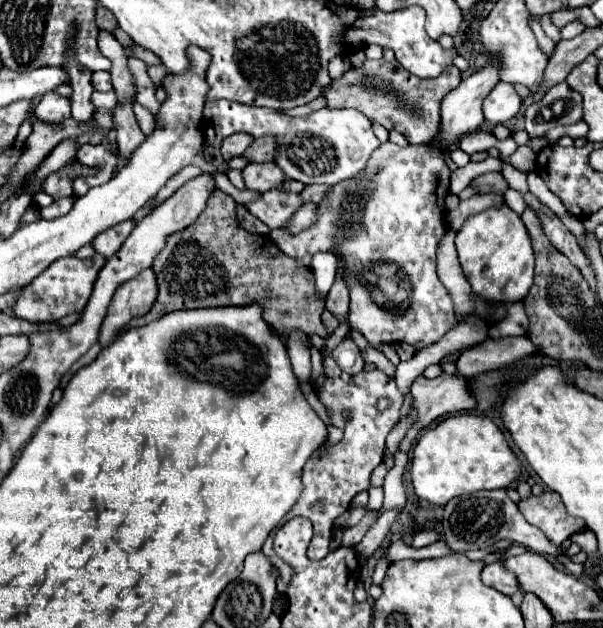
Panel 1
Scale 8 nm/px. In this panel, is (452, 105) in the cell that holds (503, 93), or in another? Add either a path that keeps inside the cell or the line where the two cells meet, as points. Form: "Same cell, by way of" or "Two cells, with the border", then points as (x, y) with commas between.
Two cells, with the border (486, 123), (482, 104), (487, 95), (491, 93), (495, 85), (500, 83), (500, 81)

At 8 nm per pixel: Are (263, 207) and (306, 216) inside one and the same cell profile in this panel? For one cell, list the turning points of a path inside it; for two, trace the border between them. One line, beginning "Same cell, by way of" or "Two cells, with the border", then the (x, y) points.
Two cells, with the border (284, 229), (288, 225), (290, 218), (299, 210), (299, 207), (301, 207), (301, 205), (304, 205), (304, 202)

